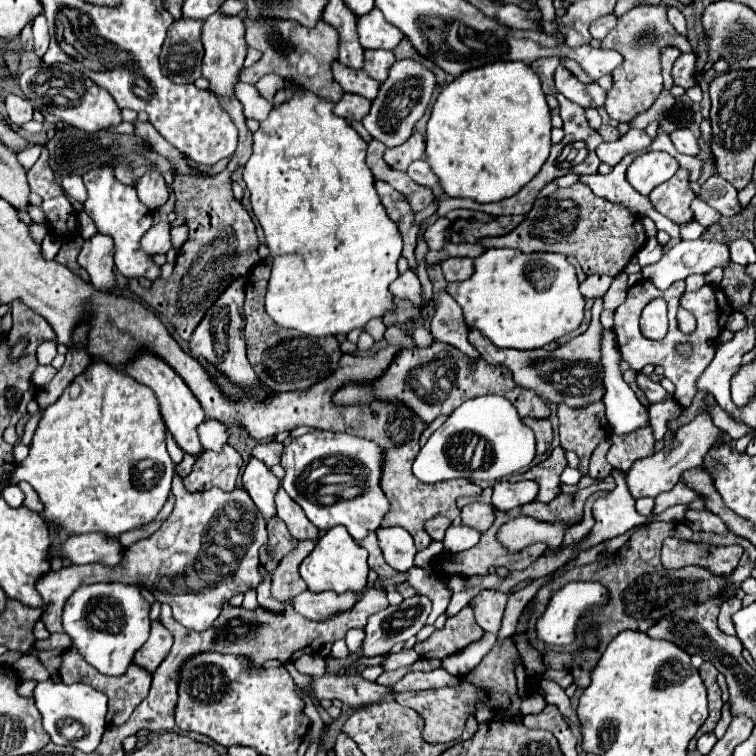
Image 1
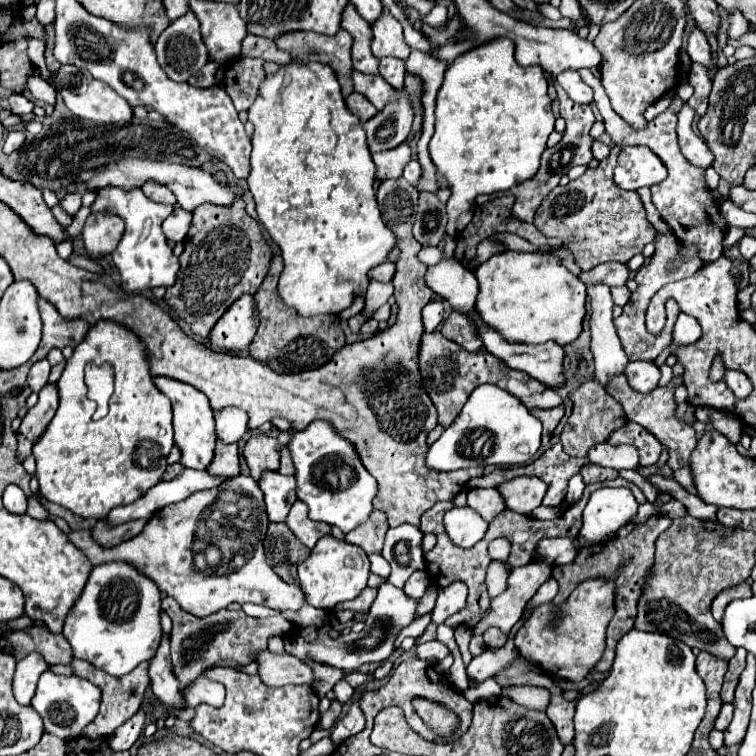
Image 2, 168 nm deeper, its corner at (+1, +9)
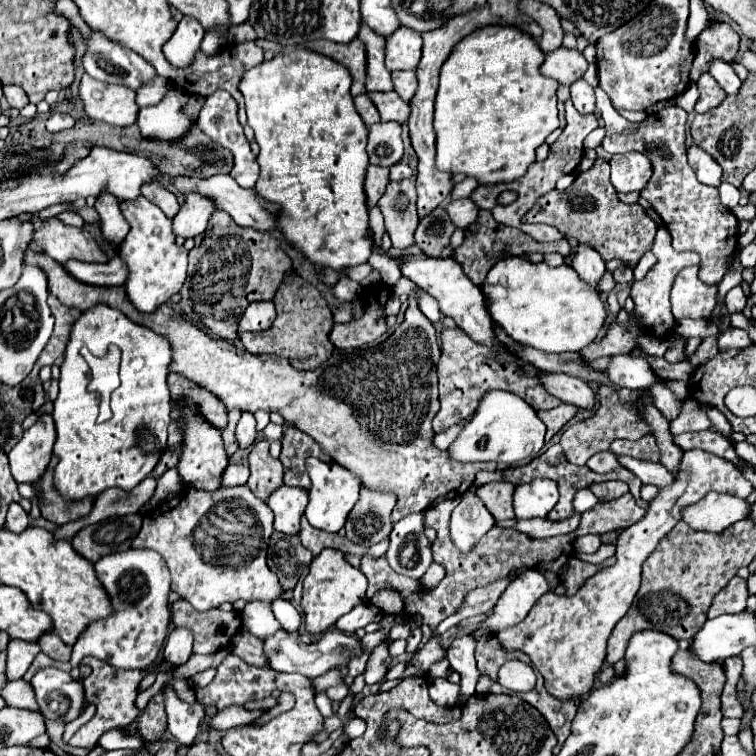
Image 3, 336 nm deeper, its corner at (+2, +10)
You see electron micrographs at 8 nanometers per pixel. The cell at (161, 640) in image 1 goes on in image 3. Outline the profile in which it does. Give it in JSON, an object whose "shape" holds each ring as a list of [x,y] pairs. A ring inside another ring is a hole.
{"shape":[[[165,688],[165,710],[169,718],[169,734],[177,746],[191,746],[197,738],[199,722],[205,716],[203,706],[181,702],[173,690]]]}

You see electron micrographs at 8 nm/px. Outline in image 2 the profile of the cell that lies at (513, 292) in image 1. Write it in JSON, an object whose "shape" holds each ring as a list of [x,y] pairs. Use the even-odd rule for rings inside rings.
{"shape":[[[502,251],[480,263],[474,275],[480,283],[476,297],[478,315],[510,343],[540,345],[552,339],[566,345],[580,335],[586,313],[586,285],[556,255]]]}

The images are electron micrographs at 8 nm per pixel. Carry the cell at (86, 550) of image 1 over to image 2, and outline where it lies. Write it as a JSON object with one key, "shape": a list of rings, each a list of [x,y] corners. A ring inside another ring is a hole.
{"shape":[[[186,469],[180,477],[154,485],[146,495],[142,495],[142,499],[138,499],[138,503],[132,503],[130,507],[116,507],[114,511],[110,511],[110,515],[106,517],[106,523],[108,523],[108,527],[116,527],[124,521],[132,521],[132,519],[140,519],[140,517],[150,519],[162,507],[182,501],[188,495],[192,495],[194,491],[202,491],[202,489],[220,485],[222,481],[226,481],[226,479],[212,477],[206,471]]]}

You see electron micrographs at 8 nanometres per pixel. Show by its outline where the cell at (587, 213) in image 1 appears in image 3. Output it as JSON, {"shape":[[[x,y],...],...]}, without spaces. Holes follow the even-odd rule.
{"shape":[[[601,158],[595,160],[591,170],[581,172],[565,192],[551,190],[549,194],[541,196],[529,210],[529,214],[523,216],[523,222],[543,222],[555,226],[565,234],[565,238],[575,238],[577,242],[591,244],[605,262],[619,258],[629,268],[635,268],[641,256],[651,250],[657,232],[657,224],[645,214],[639,204],[623,204],[617,200],[615,188],[609,180],[609,162]]]}

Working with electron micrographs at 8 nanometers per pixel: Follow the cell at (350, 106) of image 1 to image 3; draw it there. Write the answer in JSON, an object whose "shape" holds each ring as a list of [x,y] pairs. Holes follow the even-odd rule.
{"shape":[[[367,94],[355,96],[355,108],[367,126],[373,126],[379,122],[379,112]]]}

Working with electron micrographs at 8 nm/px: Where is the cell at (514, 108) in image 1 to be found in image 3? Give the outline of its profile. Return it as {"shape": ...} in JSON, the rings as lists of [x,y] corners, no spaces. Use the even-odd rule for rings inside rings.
{"shape":[[[483,26],[469,38],[455,44],[441,66],[439,90],[435,100],[437,132],[437,168],[477,178],[481,184],[499,184],[521,178],[535,162],[535,150],[559,126],[557,118],[557,82],[545,78],[539,68],[545,54],[539,44],[517,26]]]}

